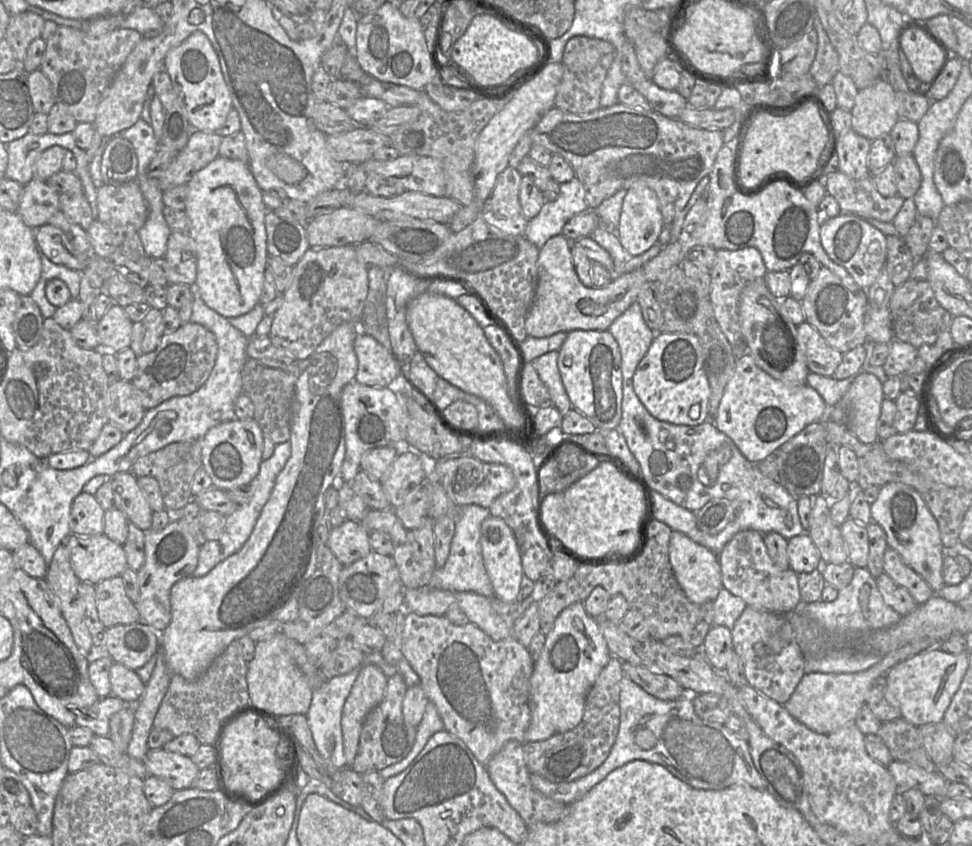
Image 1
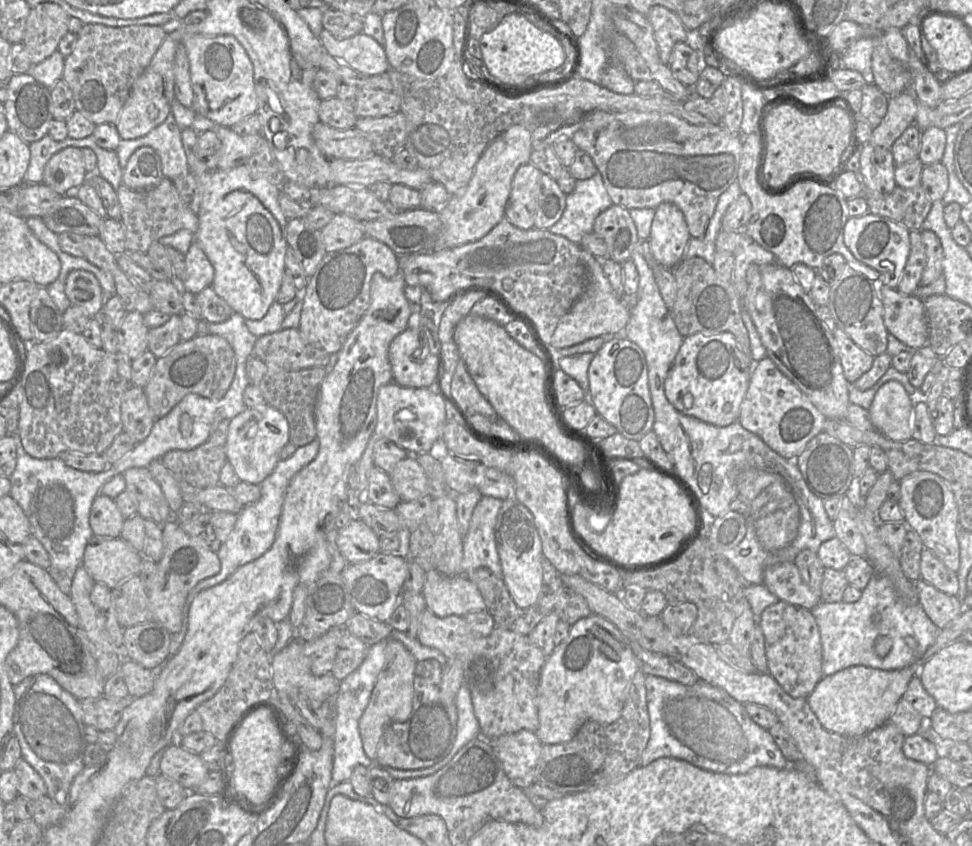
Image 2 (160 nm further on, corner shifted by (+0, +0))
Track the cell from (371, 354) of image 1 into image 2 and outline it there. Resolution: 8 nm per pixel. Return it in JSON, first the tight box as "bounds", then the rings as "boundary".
{"bounds":[388,326,440,387],"boundary":[[[408,326],[391,342],[388,357],[392,370],[392,381],[403,387],[435,387],[440,372],[440,342],[437,331],[429,332],[420,326]]]}

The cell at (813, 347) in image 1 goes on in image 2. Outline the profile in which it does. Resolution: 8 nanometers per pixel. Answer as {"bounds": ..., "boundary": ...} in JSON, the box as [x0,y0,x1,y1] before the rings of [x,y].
{"bounds":[832,330,875,384],"boundary":[[[832,330],[837,343],[843,373],[849,383],[853,384],[859,377],[870,370],[875,356],[856,345],[844,331]]]}

